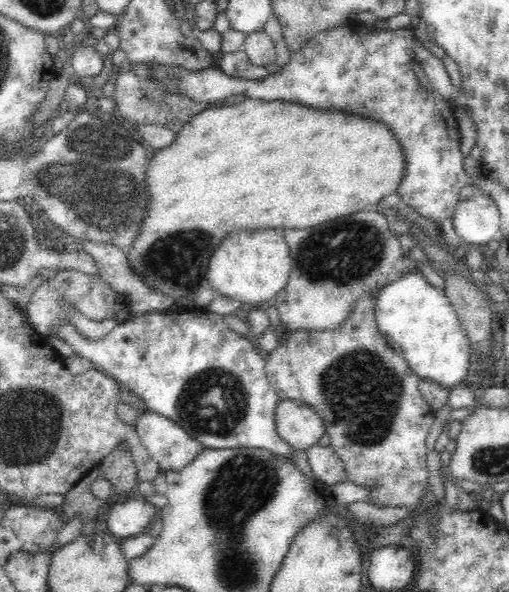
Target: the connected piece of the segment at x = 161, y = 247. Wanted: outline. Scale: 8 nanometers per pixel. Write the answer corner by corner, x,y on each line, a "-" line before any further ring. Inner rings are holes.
246,98
242,102
226,106
209,106
202,112
192,116
174,136
174,142
168,146
156,150
153,156
147,160
144,166
144,178
150,190
150,206
148,216
144,218
140,232
136,236
130,249
125,252
128,265
131,270
153,291
172,297
176,302
180,300
192,300
197,308
206,309
213,301
212,289
207,281
207,268
210,258
218,244
232,232
232,230
258,230
274,228
276,230
307,229
318,226
359,210
375,207
384,196
393,195
404,176
404,151
394,137
392,130
384,123
376,119
364,119
360,115
344,114
344,111
330,111
326,109
314,109
310,106
302,106
298,103
284,101
263,101
260,99

